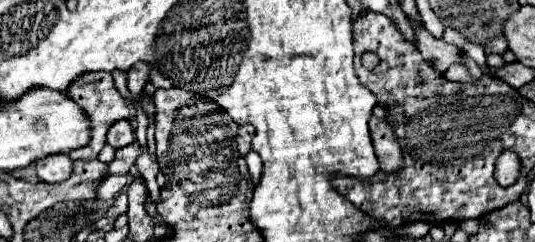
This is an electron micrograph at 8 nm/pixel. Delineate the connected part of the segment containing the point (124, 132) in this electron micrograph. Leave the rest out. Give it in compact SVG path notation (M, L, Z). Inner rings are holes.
M118 121L110 127L108 131L108 145L112 145L114 149L120 147L128 147L128 143L134 141L134 129L128 121Z

